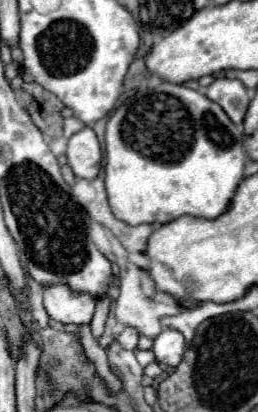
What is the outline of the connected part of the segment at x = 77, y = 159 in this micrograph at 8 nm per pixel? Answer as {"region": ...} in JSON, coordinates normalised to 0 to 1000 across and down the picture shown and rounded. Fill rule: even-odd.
{"region":[[[329,306],[260,345],[260,388],[298,432],[368,432],[391,413],[391,359],[368,320]]]}

